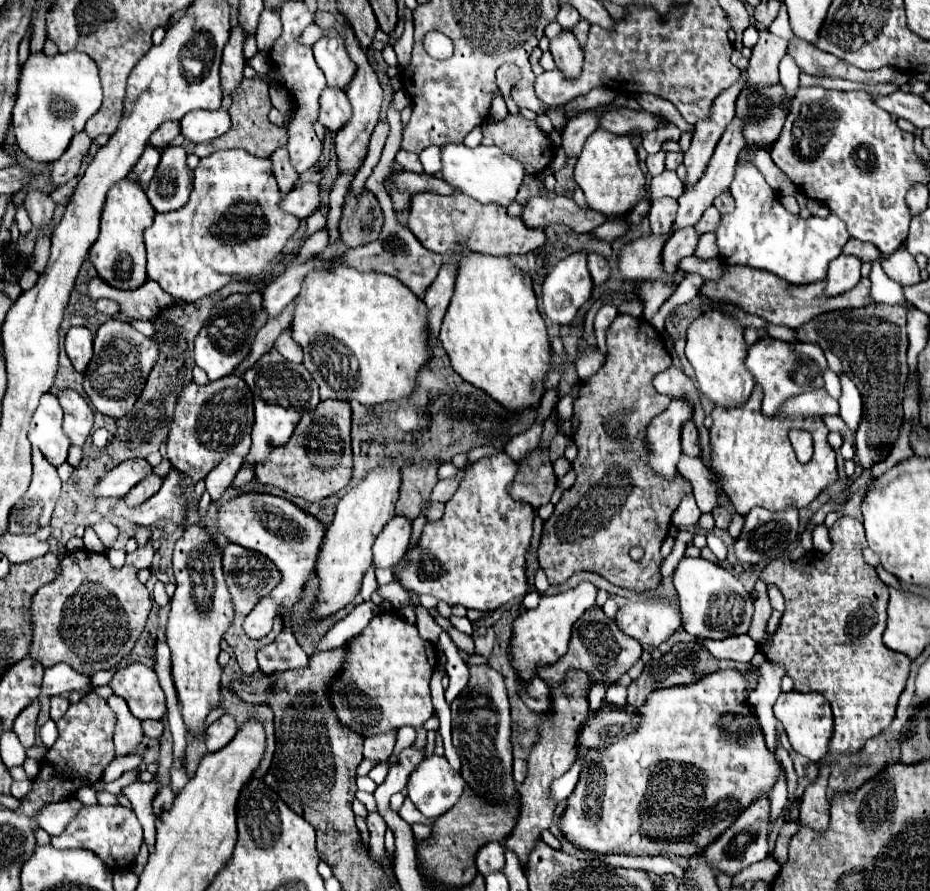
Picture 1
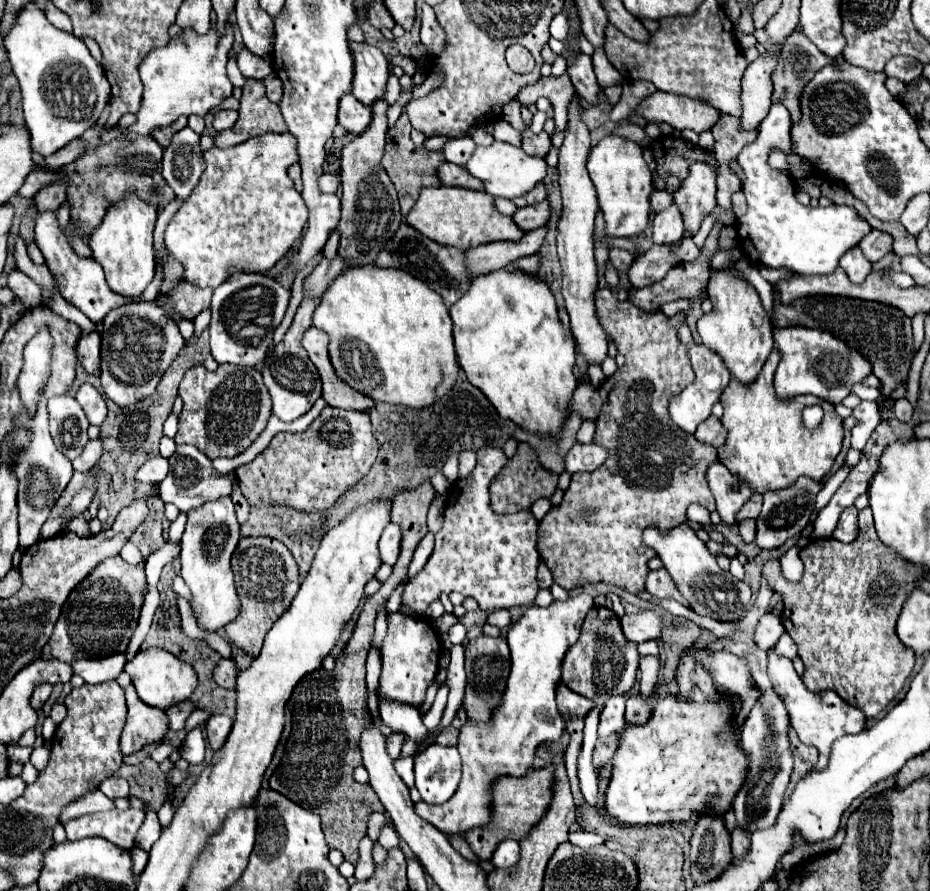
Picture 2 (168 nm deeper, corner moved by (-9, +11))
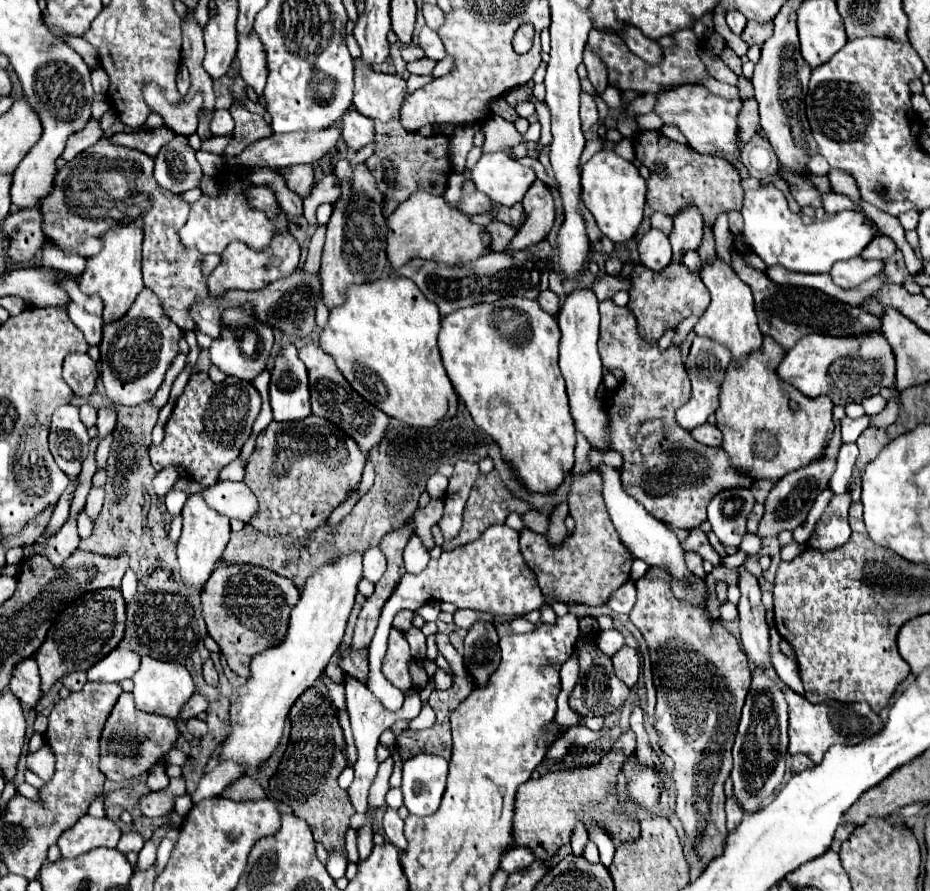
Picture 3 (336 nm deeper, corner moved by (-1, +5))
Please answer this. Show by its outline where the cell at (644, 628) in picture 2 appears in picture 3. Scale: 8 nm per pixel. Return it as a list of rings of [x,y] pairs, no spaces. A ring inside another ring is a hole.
[[[612,628],[612,630],[602,630],[596,638],[596,644],[600,650],[604,650],[604,654],[608,656],[614,656],[622,646],[624,646],[624,636],[618,628]]]

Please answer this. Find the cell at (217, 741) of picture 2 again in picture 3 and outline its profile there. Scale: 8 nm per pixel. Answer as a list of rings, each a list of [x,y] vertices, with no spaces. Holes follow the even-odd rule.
[[[190,718],[190,720],[186,722],[186,728],[188,728],[188,732],[190,732],[194,738],[202,738],[202,736],[206,736],[206,732],[208,732],[206,722],[200,722],[200,720],[196,720],[196,718]]]

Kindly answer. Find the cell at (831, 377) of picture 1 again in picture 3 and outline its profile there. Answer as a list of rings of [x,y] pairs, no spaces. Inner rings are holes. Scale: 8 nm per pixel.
[[[880,394],[866,398],[864,404],[862,404],[862,408],[866,410],[866,414],[878,414],[878,412],[884,410],[884,406],[886,406],[886,400]]]

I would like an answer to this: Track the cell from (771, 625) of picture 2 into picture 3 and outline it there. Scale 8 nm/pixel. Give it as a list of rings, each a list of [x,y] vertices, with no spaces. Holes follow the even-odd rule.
[[[650,568],[646,576],[636,580],[638,598],[630,612],[630,620],[644,634],[650,658],[652,658],[652,674],[658,692],[656,704],[656,730],[662,736],[660,744],[664,754],[668,754],[674,762],[672,778],[676,784],[676,816],[680,818],[686,838],[694,846],[696,856],[706,868],[708,862],[718,858],[724,852],[726,842],[726,814],[724,814],[724,782],[732,770],[732,744],[740,720],[740,712],[750,690],[750,668],[748,658],[736,638],[724,630],[720,624],[714,624],[708,618],[704,608],[694,608],[688,602],[680,602],[670,592],[670,576],[664,568]]]

